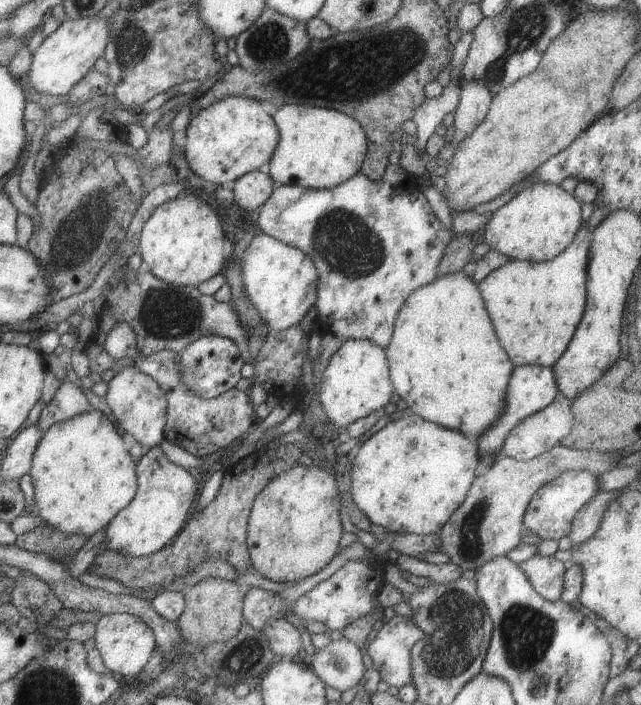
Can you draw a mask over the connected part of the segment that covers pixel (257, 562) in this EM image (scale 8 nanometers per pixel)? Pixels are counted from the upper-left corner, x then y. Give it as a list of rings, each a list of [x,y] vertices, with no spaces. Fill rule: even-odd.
[[[295,464],[269,479],[251,503],[246,543],[251,565],[263,578],[287,584],[303,580],[327,566],[339,550],[339,489],[329,469]]]

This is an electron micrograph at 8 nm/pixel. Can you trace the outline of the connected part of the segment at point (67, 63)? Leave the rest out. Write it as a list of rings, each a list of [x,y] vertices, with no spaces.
[[[98,14],[87,18],[65,19],[57,29],[49,34],[33,52],[31,66],[27,70],[27,84],[40,95],[51,99],[67,94],[69,89],[93,69],[95,60],[103,56],[109,42],[109,18]]]

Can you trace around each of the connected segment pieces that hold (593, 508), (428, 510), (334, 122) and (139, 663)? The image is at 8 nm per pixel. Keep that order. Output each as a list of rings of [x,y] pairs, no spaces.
[[[618,490],[598,491],[578,510],[571,521],[571,528],[567,534],[572,544],[581,544],[593,536],[593,532],[597,530],[598,524],[601,522],[605,508],[620,493]]]
[[[407,409],[399,419],[389,421],[360,445],[350,464],[349,494],[353,504],[371,524],[383,526],[392,533],[433,534],[465,500],[475,480],[478,455],[476,443],[470,436],[433,424]]]
[[[295,104],[275,107],[270,116],[279,134],[277,148],[269,160],[268,175],[273,181],[321,190],[343,184],[360,171],[368,142],[361,125],[354,118],[333,109]]]
[[[127,613],[103,615],[95,626],[94,647],[109,673],[121,674],[125,678],[134,677],[141,672],[145,662],[151,658],[156,642],[149,626],[140,618]]]

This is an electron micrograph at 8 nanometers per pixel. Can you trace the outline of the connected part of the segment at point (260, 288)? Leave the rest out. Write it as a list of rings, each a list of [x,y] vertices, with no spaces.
[[[265,233],[257,234],[252,238],[243,251],[240,260],[241,282],[243,282],[245,296],[255,306],[257,314],[262,318],[262,322],[268,325],[269,331],[285,330],[290,326],[299,324],[301,318],[317,300],[317,270],[315,270],[313,262],[301,250],[289,246],[285,242],[275,240]]]

